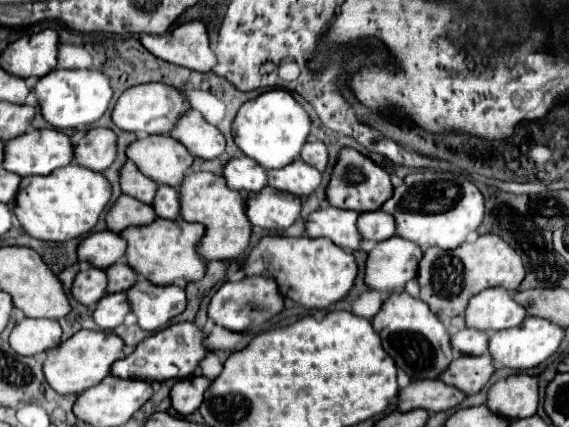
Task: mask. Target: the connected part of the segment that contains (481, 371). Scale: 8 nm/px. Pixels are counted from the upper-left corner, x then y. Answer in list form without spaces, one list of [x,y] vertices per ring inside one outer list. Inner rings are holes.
[[[462,355],[448,365],[448,369],[440,375],[440,381],[458,387],[466,395],[478,393],[494,373],[494,363],[490,357],[470,357]]]

